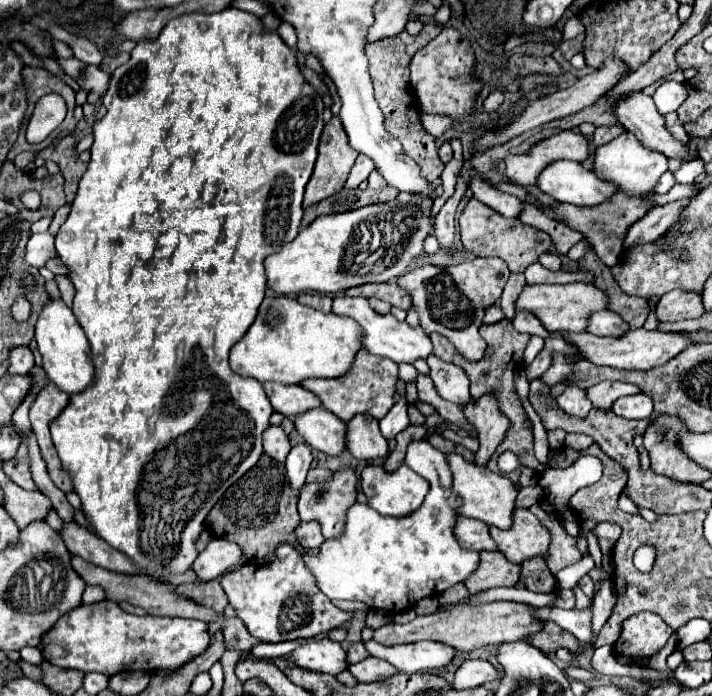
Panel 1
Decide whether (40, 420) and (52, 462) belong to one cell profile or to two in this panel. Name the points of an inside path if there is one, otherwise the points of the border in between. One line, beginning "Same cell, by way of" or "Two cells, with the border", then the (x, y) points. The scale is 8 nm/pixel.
Same cell, by way of (44, 441)

